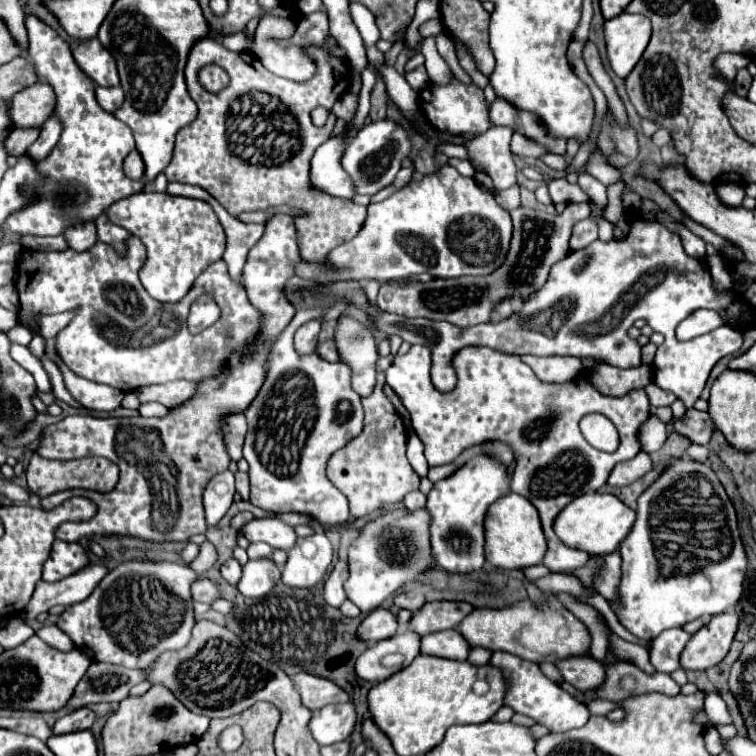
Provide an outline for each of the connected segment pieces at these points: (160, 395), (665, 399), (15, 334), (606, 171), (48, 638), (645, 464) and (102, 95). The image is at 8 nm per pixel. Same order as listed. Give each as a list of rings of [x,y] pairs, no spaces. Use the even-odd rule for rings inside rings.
[[[171,381],[167,385],[147,385],[143,389],[137,389],[135,393],[141,399],[141,403],[157,401],[167,409],[177,409],[179,405],[195,397],[197,385],[193,381]]]
[[[655,383],[647,385],[647,387],[645,387],[645,393],[649,395],[649,401],[651,401],[651,405],[653,405],[653,407],[671,405],[671,403],[677,399],[671,391],[663,391],[663,389],[659,389]]]
[[[15,325],[7,335],[9,335],[9,339],[11,339],[13,343],[21,343],[21,345],[29,345],[31,339],[33,339],[33,333],[31,333],[29,329],[19,327],[19,325]]]
[[[593,147],[591,155],[589,155],[589,159],[587,159],[587,163],[585,163],[585,171],[587,171],[589,175],[593,175],[595,179],[599,179],[605,187],[609,187],[609,185],[613,185],[613,183],[617,183],[617,181],[621,179],[621,173],[619,173],[617,169],[611,169],[611,165],[609,165],[607,159],[599,153],[597,147]]]
[[[45,625],[37,631],[37,635],[51,647],[57,647],[61,651],[70,651],[74,648],[73,641],[67,637],[67,633],[63,633],[57,625]]]
[[[637,453],[637,457],[615,465],[615,469],[611,471],[607,483],[615,485],[615,487],[631,485],[639,477],[643,477],[647,471],[651,471],[651,459],[649,459],[649,455],[647,453]]]
[[[97,87],[97,101],[107,113],[115,113],[123,105],[123,89],[121,87],[115,87],[115,89]]]

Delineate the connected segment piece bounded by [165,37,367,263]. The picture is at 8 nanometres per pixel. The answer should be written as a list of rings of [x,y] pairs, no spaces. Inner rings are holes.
[[[209,37],[209,39],[201,39],[199,43],[195,43],[189,53],[187,67],[185,67],[185,79],[187,79],[189,95],[199,107],[199,115],[189,127],[185,127],[177,133],[173,161],[167,165],[165,175],[169,181],[203,187],[235,217],[243,211],[261,211],[271,205],[283,205],[283,203],[305,209],[309,215],[297,217],[299,249],[303,253],[303,261],[307,261],[307,263],[323,261],[325,263],[325,257],[333,247],[355,237],[355,233],[361,229],[361,225],[365,221],[367,207],[355,205],[347,199],[327,197],[327,195],[315,193],[307,187],[309,161],[311,161],[315,149],[323,141],[329,139],[331,129],[335,125],[335,115],[329,111],[327,123],[323,127],[315,127],[311,121],[311,111],[315,107],[333,107],[333,103],[347,91],[349,79],[351,79],[345,61],[331,57],[327,53],[327,47],[307,47],[307,51],[317,61],[317,73],[311,81],[295,83],[295,81],[287,81],[287,79],[279,79],[279,77],[271,75],[253,54],[229,51],[217,39]],[[227,117],[231,117],[231,149],[227,145]]]

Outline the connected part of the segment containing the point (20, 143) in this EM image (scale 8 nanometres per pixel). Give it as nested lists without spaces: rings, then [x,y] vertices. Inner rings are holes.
[[[19,127],[19,129],[13,129],[5,141],[7,145],[7,151],[9,155],[15,155],[15,157],[21,157],[27,153],[29,145],[33,141],[37,141],[39,137],[39,127]]]

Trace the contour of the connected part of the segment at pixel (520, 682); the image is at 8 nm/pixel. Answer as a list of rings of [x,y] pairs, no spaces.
[[[495,651],[491,661],[493,665],[499,665],[507,677],[509,689],[507,689],[507,697],[505,697],[505,705],[515,709],[515,713],[523,713],[533,717],[537,723],[549,727],[553,733],[557,731],[569,731],[569,729],[577,729],[583,727],[589,721],[589,709],[587,705],[579,703],[577,699],[573,699],[567,691],[563,691],[557,683],[553,683],[551,679],[547,679],[539,665],[523,661],[519,657],[511,657],[509,653],[499,653]]]

